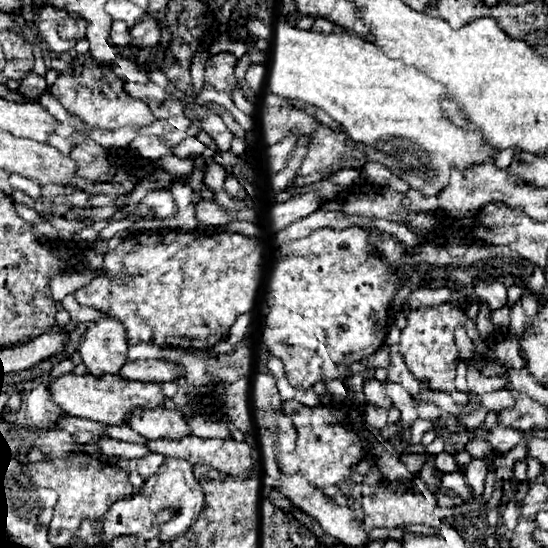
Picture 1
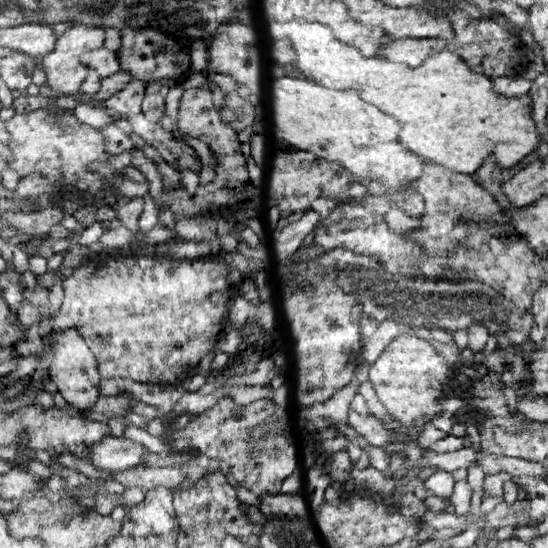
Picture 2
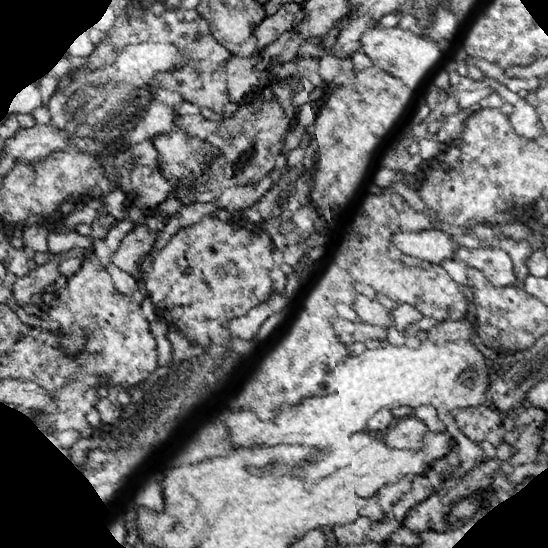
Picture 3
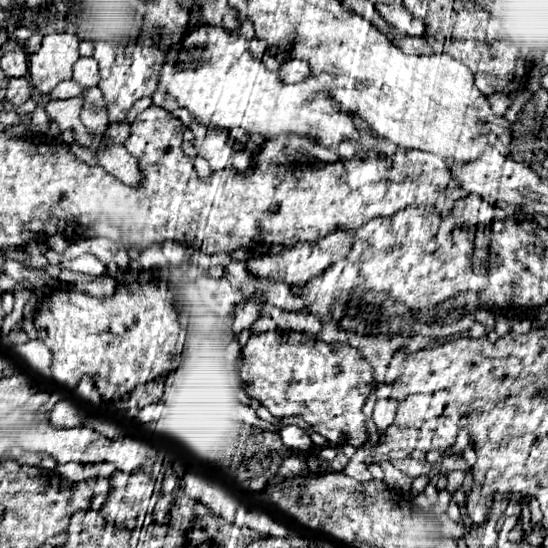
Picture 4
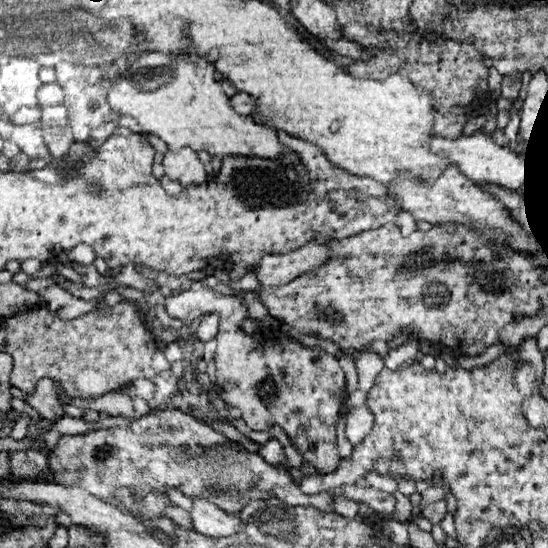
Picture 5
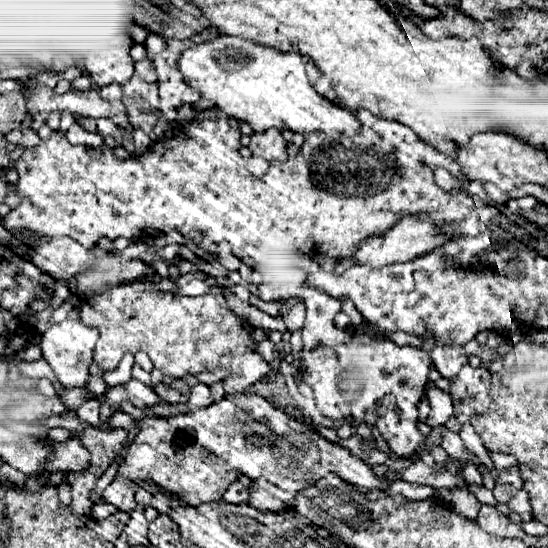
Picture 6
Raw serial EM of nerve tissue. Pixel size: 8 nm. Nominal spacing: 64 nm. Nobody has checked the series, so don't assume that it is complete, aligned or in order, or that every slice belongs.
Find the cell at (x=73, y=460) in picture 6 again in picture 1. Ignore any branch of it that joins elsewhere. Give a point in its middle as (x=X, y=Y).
(x=155, y=424)

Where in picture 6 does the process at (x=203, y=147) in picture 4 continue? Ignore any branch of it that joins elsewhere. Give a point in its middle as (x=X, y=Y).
(x=270, y=146)

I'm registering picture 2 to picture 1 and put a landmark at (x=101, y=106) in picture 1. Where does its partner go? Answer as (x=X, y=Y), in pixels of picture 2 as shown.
(x=54, y=135)

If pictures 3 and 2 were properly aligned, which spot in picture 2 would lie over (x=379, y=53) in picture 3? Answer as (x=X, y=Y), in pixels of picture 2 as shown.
(x=82, y=377)

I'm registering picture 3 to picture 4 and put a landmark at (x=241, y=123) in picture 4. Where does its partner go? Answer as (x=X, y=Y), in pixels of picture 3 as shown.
(x=387, y=353)

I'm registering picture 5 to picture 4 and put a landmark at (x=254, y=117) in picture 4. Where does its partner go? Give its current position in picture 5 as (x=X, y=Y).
(x=219, y=143)

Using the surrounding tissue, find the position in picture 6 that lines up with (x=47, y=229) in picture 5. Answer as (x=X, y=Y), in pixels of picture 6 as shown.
(x=140, y=208)

